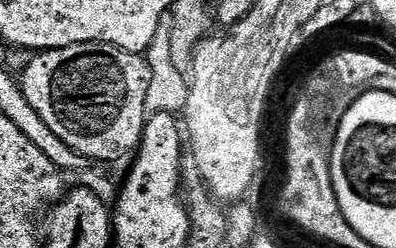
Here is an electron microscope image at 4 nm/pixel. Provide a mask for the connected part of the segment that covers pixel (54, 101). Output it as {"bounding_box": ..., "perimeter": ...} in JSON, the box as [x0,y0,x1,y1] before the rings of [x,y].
{"bounding_box":[20,46,150,162],"perimeter":[[[90,46],[77,54],[73,48],[47,48],[31,56],[34,57],[27,62],[20,79],[23,98],[60,142],[90,162],[129,157],[137,149],[148,119],[146,99],[150,67],[145,55],[109,46]]]}

